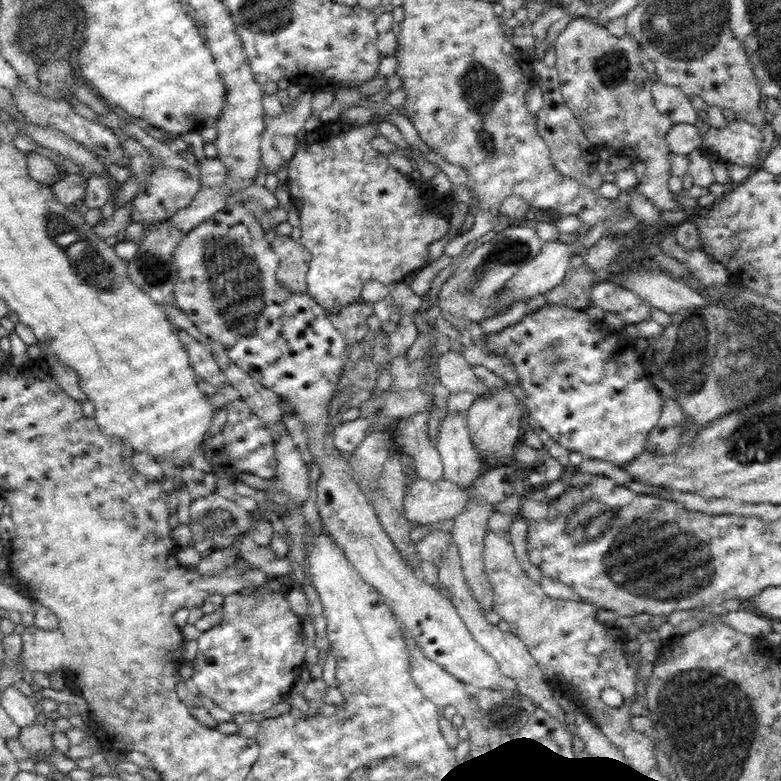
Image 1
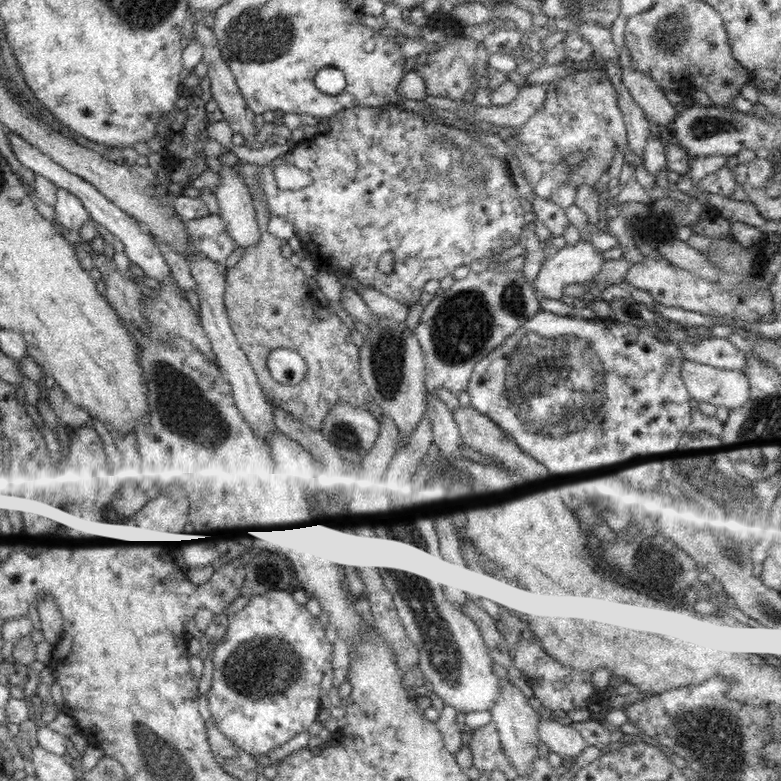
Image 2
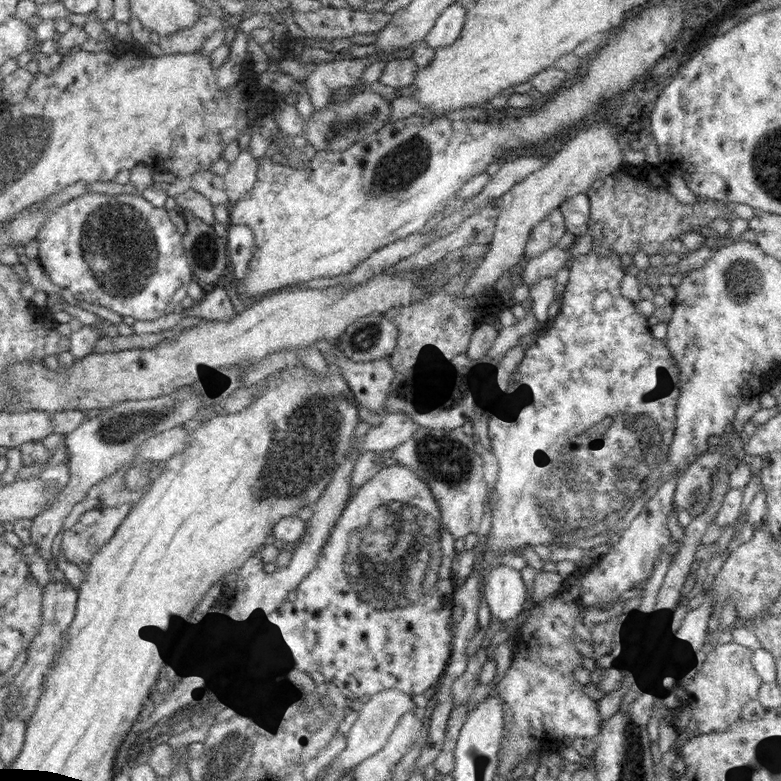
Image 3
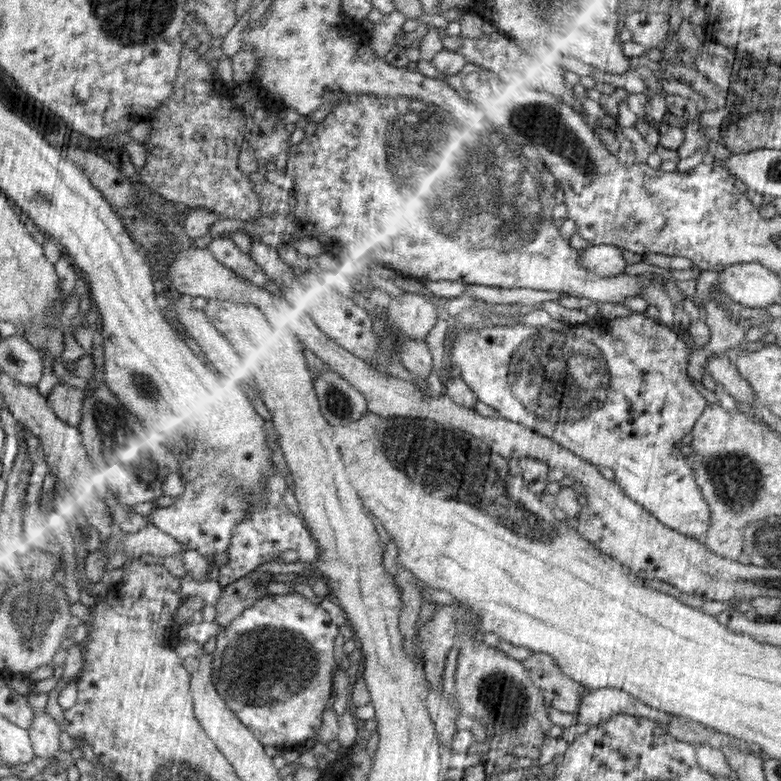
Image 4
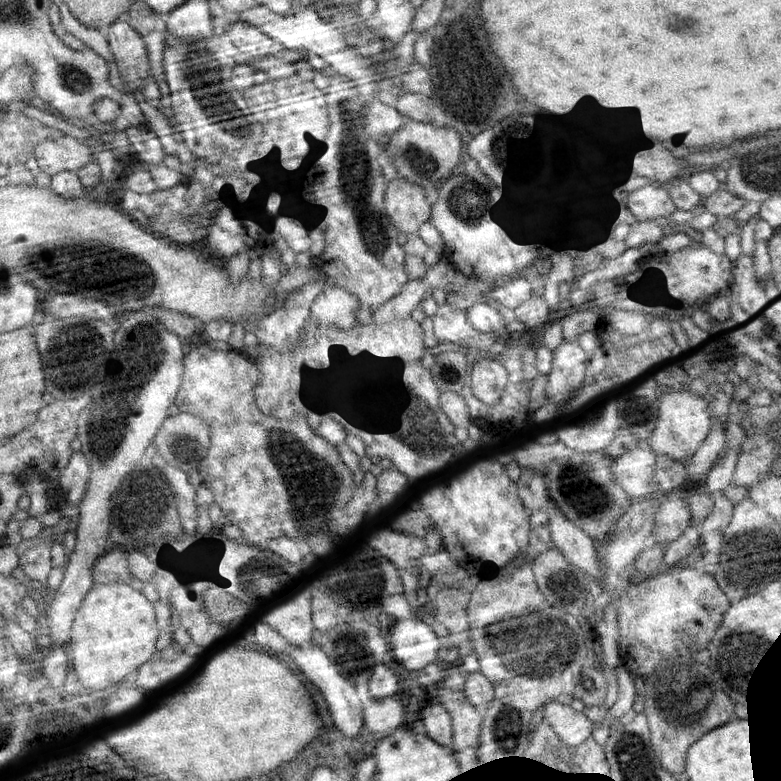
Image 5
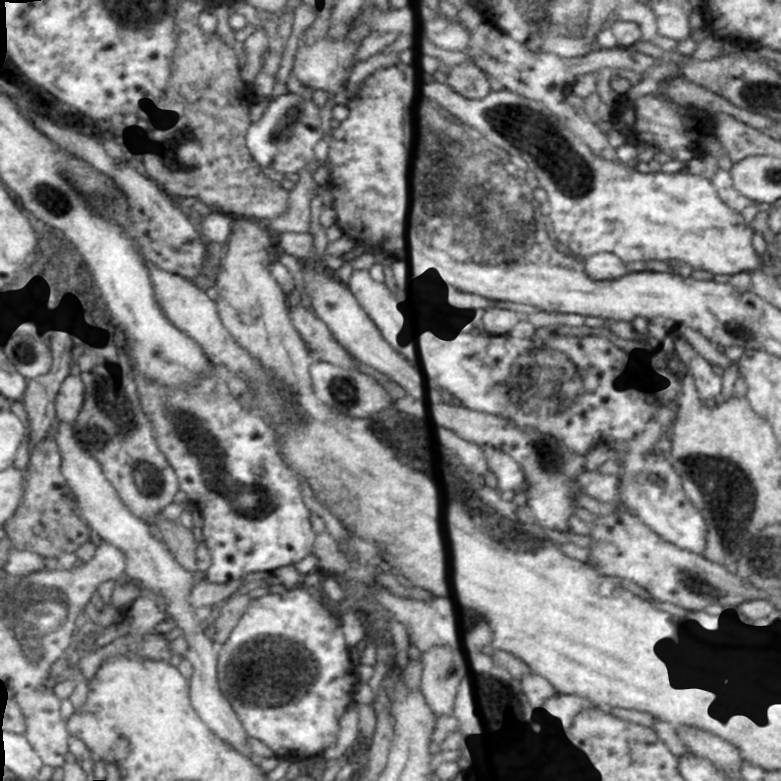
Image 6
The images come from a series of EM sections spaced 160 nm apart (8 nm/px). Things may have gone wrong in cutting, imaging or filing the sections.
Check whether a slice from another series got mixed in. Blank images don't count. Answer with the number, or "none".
5

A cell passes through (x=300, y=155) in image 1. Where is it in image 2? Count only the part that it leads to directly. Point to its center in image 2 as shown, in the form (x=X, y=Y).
(x=384, y=179)

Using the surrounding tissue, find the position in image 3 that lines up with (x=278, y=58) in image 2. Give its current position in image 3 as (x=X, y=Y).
(x=721, y=297)

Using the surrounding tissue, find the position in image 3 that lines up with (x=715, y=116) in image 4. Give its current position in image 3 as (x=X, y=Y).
(x=644, y=723)

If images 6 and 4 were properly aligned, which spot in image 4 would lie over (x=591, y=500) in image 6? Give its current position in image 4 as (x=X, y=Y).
(x=607, y=494)

